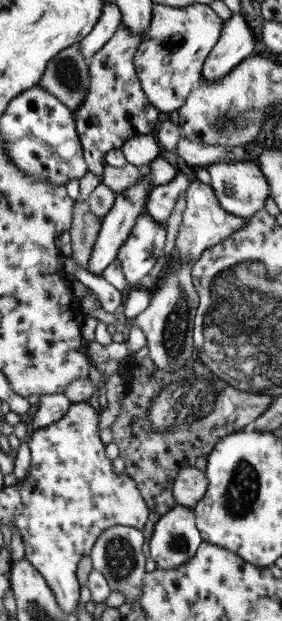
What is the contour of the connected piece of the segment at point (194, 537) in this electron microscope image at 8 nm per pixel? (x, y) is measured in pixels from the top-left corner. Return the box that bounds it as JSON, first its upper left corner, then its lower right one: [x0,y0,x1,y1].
[149,504,202,570]

